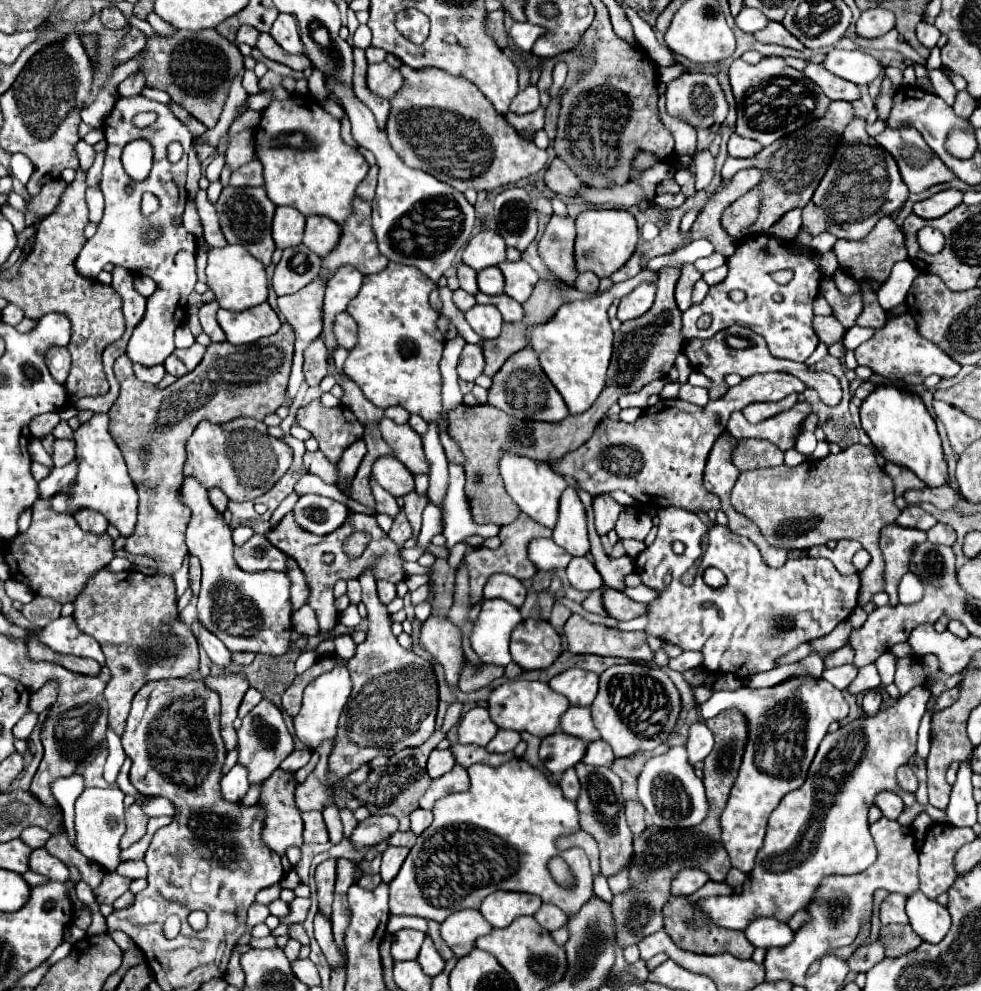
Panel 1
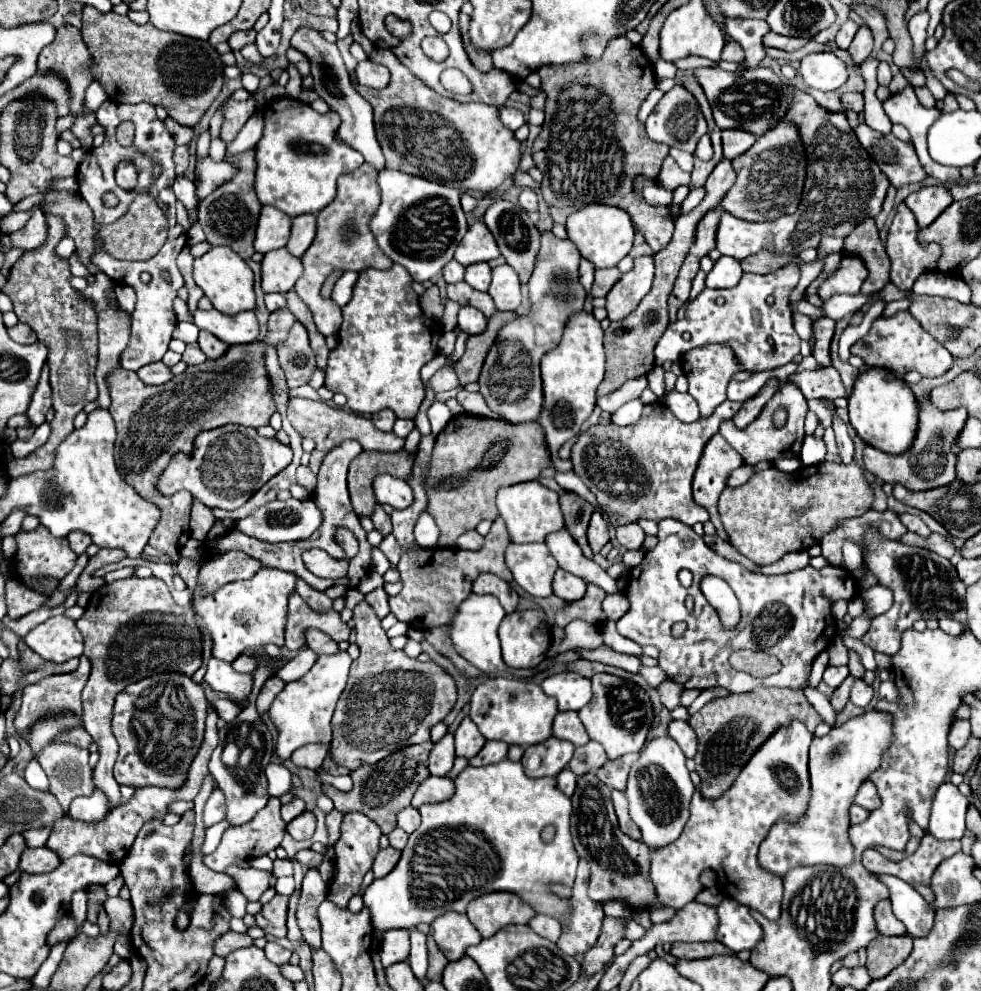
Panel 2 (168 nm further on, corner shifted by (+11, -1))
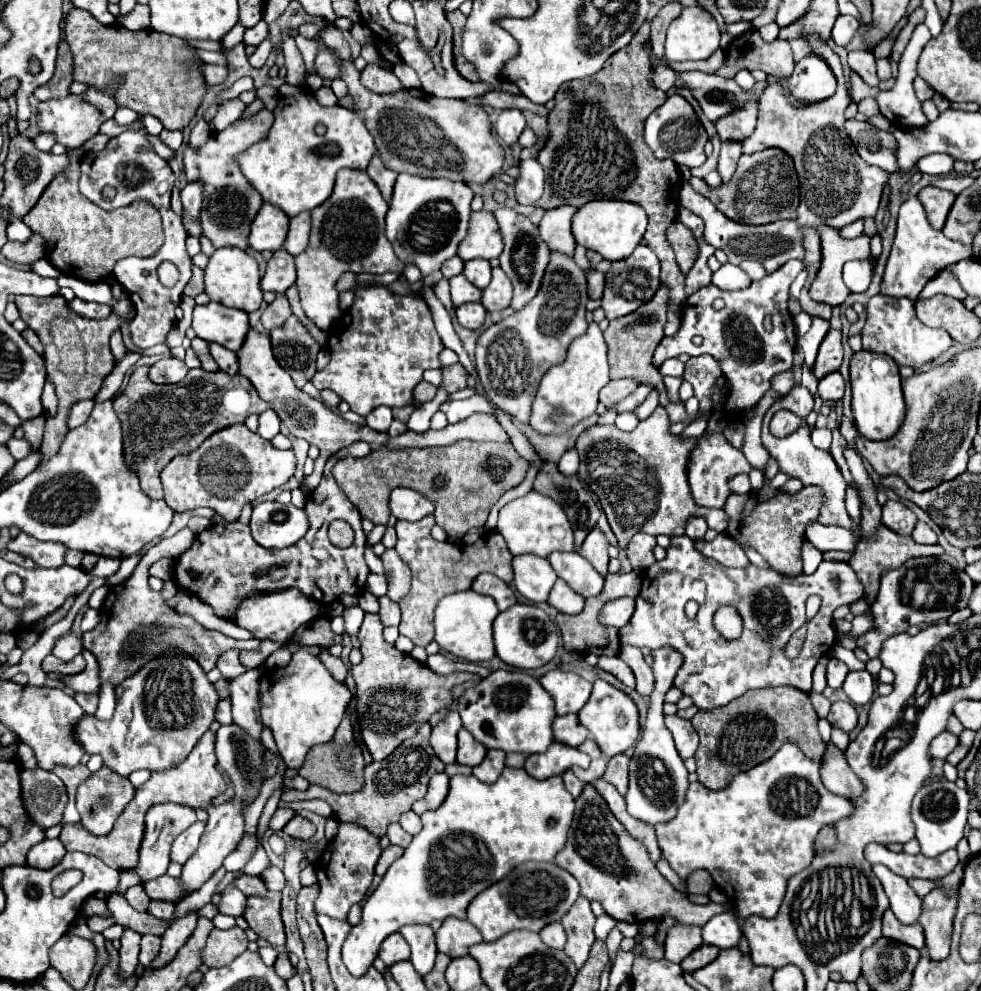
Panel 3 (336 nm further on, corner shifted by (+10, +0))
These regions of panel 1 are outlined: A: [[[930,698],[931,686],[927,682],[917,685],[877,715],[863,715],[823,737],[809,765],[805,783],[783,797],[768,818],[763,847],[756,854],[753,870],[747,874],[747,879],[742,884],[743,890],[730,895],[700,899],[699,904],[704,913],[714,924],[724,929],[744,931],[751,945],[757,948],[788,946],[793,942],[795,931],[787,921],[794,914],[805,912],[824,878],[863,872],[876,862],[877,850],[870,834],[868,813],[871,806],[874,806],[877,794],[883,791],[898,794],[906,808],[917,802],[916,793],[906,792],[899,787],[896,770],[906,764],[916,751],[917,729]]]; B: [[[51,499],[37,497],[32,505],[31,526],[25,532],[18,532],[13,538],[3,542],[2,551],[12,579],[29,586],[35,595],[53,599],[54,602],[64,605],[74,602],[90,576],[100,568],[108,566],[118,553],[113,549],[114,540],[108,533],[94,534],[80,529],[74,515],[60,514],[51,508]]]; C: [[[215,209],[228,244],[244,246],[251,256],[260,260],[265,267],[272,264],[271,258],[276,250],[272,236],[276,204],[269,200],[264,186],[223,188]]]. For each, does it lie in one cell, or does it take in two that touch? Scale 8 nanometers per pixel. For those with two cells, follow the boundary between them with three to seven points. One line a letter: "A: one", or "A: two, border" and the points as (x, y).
A: two, border (786, 923), (775, 917), (762, 916), (756, 917), (744, 930)
B: one
C: one

